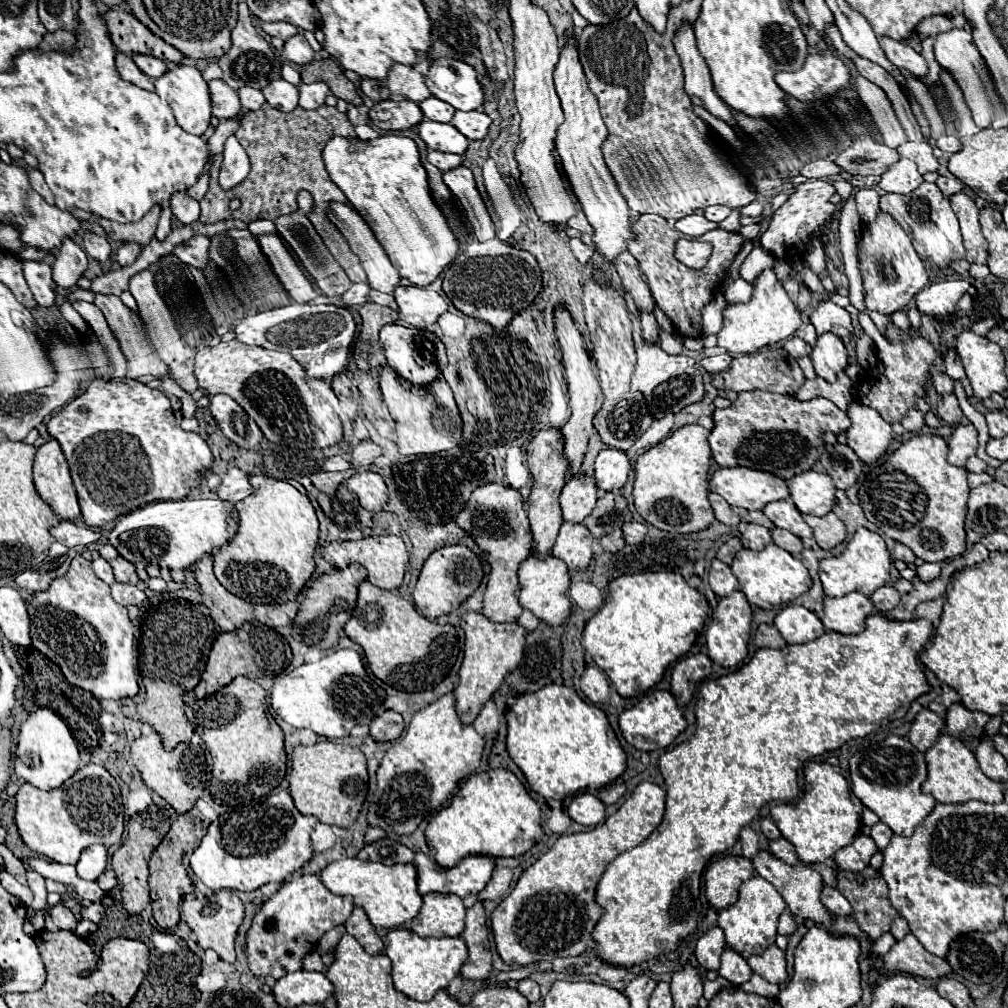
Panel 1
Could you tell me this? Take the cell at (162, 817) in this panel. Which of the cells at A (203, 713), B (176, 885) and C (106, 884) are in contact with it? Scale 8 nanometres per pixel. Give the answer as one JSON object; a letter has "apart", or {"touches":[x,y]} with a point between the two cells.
{"A":"apart","B":{"touches":[149,860]},"C":{"touches":[115,874]}}

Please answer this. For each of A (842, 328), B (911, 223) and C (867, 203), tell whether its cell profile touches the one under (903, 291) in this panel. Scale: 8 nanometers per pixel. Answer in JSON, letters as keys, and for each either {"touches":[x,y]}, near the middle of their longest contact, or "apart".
{"A":"apart","B":{"touches":[907,235]},"C":{"touches":[872,221]}}

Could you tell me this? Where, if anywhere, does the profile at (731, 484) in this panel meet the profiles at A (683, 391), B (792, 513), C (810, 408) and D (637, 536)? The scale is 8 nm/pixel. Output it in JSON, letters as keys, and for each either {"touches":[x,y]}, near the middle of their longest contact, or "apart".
{"A":"apart","B":{"touches":[774,501]},"C":{"touches":[756,469]},"D":"apart"}

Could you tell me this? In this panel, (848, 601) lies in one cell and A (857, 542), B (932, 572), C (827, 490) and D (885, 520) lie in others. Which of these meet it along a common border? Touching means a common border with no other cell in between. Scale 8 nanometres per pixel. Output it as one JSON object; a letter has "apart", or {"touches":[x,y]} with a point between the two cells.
{"A":{"touches":[848,593]},"B":"apart","C":"apart","D":"apart"}

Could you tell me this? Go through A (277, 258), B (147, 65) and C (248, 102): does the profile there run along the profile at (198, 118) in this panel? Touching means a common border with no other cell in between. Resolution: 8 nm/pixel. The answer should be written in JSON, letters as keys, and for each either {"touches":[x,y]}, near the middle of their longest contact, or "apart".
{"A":"apart","B":{"touches":[162,73]},"C":"apart"}

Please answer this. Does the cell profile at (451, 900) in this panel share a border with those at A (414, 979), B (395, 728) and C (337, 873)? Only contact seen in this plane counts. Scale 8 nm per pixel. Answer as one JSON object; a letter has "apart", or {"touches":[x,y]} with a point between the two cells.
{"A":{"touches":[431,936]},"B":"apart","C":{"touches":[418,911]}}

